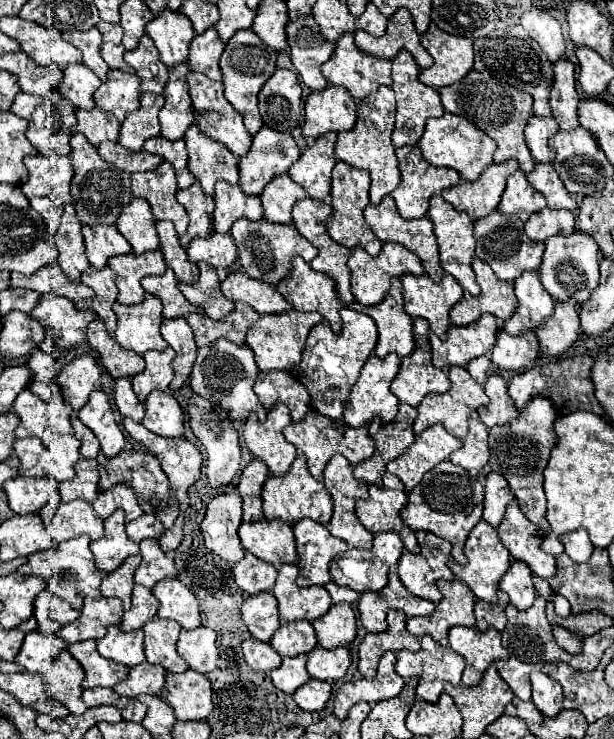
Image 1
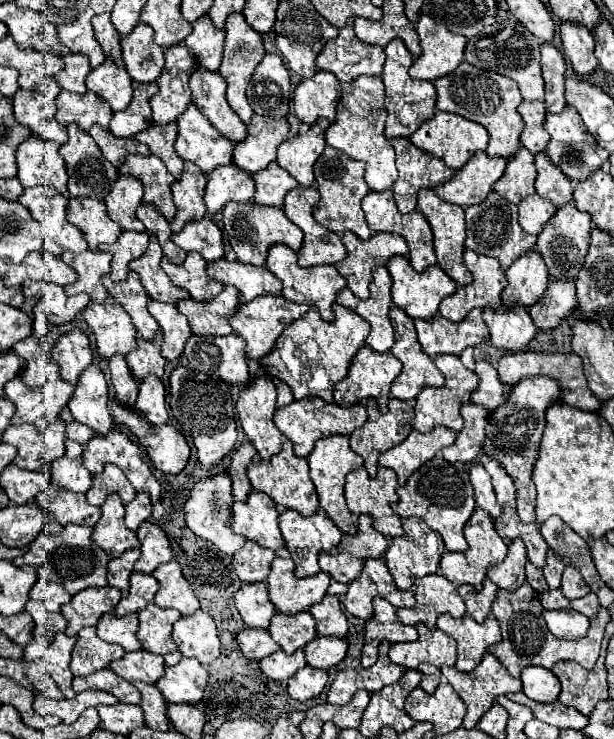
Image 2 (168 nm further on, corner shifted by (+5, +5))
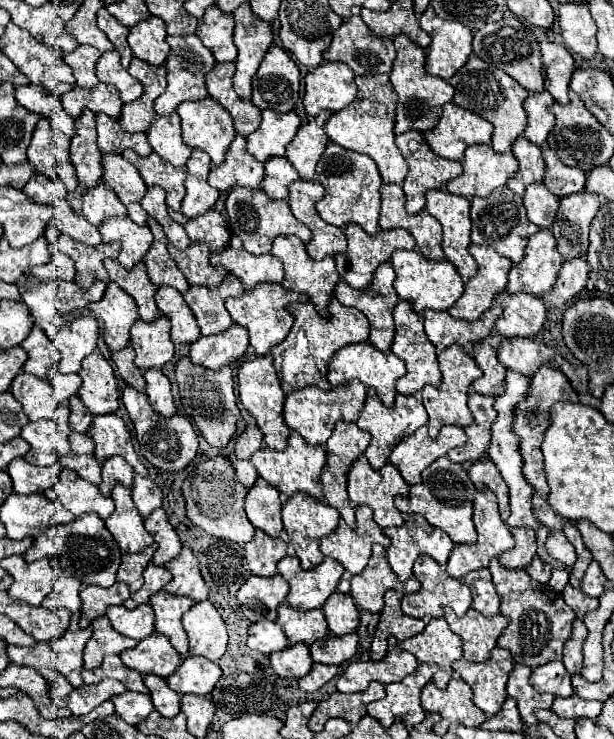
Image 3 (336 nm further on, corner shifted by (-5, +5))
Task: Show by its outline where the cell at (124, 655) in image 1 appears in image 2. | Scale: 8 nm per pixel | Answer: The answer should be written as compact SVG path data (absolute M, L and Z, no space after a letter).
M104 614L96 626L96 632L100 640L120 644L126 652L136 652L140 650L140 644L136 640L136 628L138 628L136 614L128 614L124 618L118 618L114 614Z

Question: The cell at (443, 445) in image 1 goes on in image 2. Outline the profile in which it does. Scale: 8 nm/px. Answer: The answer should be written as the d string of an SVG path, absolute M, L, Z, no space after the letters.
M434 426L434 430L426 434L412 430L404 442L380 454L380 466L392 468L398 474L398 484L404 486L416 468L420 468L426 460L434 458L442 448L450 446L454 440L456 432L444 426Z

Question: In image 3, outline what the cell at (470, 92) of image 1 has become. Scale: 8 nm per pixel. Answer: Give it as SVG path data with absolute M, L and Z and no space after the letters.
M470 56L470 60L450 78L450 84L454 86L454 104L486 118L490 124L494 124L492 134L492 148L498 152L510 150L514 140L524 132L526 126L526 112L524 112L524 98L528 96L526 90L508 74L498 70L496 66L490 66L488 62L480 60L478 56Z

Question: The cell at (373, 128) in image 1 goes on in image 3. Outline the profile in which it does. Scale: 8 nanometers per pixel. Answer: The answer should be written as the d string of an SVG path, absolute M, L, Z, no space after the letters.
M376 74L376 76L356 76L358 96L350 106L346 106L340 112L334 112L330 120L324 124L324 132L328 138L348 150L362 152L370 156L380 176L386 184L400 184L408 174L408 162L400 154L396 142L394 142L394 110L396 110L396 92L392 88L392 82L388 80L388 74Z

